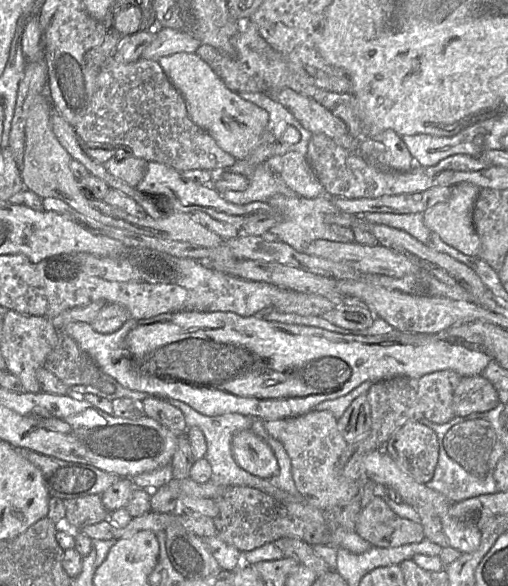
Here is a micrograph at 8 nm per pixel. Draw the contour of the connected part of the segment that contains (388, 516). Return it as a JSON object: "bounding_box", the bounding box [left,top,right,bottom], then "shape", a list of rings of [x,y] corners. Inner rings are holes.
{"bounding_box":[355,494,425,548],"shape":[[[375,494],[361,510],[355,532],[372,546],[381,548],[418,543],[425,538],[420,523],[397,516],[380,494]]]}

